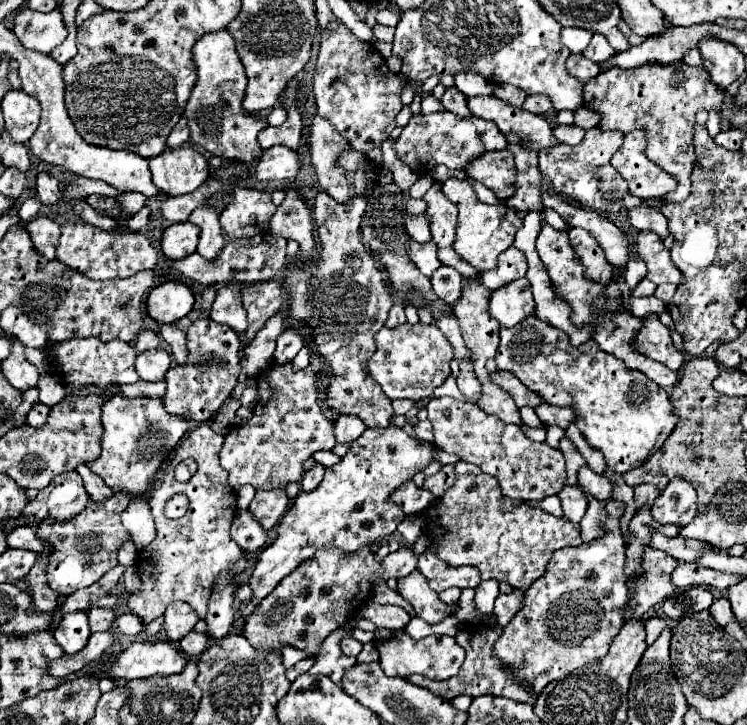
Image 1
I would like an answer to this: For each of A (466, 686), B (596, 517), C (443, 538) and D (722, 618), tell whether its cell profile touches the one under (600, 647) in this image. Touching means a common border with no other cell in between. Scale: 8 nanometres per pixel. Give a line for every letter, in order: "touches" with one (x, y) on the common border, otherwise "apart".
A: touches (496, 655)
B: touches (603, 525)
C: touches (550, 559)
D: apart

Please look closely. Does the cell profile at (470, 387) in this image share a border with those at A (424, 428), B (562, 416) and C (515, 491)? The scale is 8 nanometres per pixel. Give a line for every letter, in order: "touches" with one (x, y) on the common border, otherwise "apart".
A: apart
B: apart
C: touches (470, 401)

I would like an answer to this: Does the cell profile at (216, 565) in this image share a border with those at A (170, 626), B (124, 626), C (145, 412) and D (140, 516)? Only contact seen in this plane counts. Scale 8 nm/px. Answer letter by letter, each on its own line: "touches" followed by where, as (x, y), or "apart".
A: touches (183, 601)
B: touches (137, 617)
C: touches (166, 463)
D: touches (154, 525)

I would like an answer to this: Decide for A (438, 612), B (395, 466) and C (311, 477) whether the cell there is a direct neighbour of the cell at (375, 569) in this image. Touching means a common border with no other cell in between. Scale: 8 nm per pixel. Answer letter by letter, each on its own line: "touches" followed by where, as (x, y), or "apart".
A: touches (407, 574)
B: touches (301, 564)
C: apart

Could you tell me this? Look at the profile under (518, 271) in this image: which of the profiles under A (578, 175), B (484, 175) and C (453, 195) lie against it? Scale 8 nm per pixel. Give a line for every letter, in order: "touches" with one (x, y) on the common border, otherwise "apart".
A: apart
B: apart
C: touches (497, 260)

